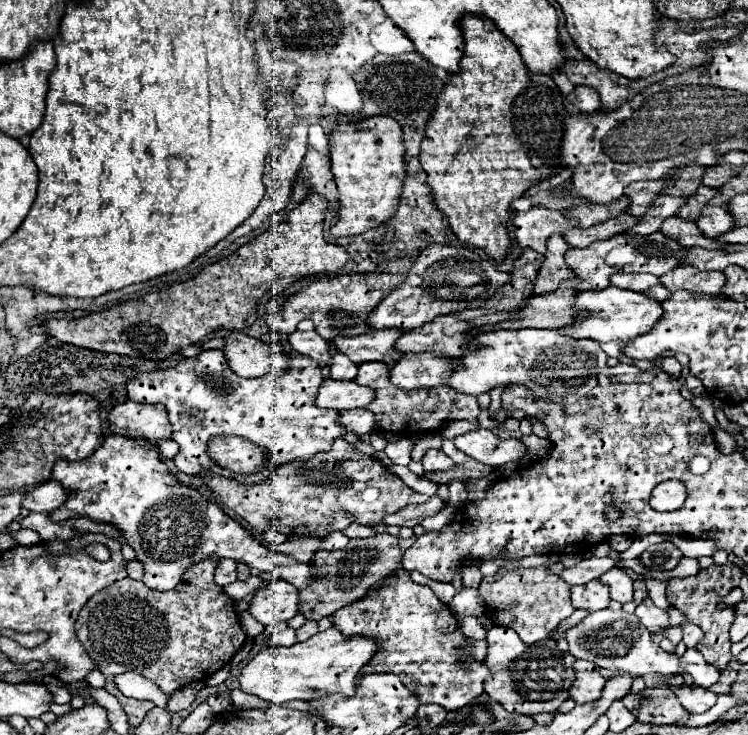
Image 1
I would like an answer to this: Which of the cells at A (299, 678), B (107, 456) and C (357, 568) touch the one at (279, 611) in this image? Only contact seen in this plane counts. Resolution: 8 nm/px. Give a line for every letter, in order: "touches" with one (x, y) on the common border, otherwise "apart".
A: apart
B: touches (286, 581)
C: touches (300, 600)

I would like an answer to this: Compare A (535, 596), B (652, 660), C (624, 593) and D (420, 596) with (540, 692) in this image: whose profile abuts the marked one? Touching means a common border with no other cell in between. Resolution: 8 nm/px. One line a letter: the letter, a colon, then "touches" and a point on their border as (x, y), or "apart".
A: touches (519, 635)
B: touches (572, 655)
C: apart
D: touches (486, 664)

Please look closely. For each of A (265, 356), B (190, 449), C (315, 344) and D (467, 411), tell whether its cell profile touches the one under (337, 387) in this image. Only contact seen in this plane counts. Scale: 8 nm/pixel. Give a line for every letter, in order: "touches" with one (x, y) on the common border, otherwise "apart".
A: apart
B: touches (320, 406)
C: apart
D: touches (367, 386)

